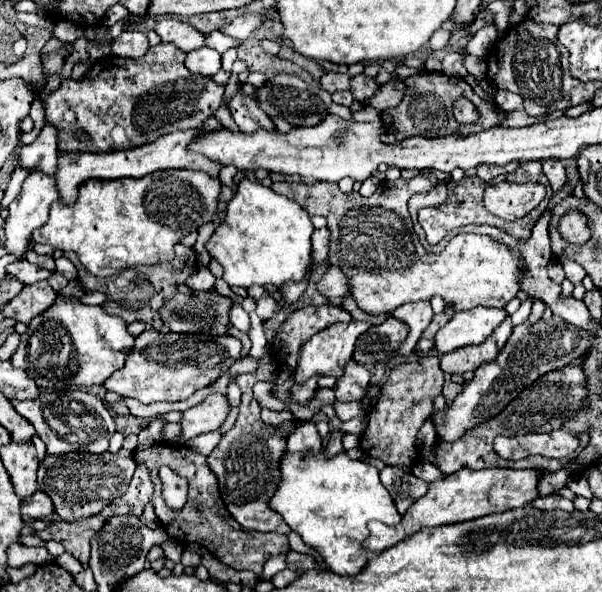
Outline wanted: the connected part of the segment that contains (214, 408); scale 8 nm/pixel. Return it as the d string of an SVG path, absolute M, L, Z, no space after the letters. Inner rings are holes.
M211 394L207 396L199 406L193 406L183 412L183 418L179 422L181 434L175 440L167 440L167 444L173 446L185 446L191 438L217 430L229 414L229 404L225 394Z

